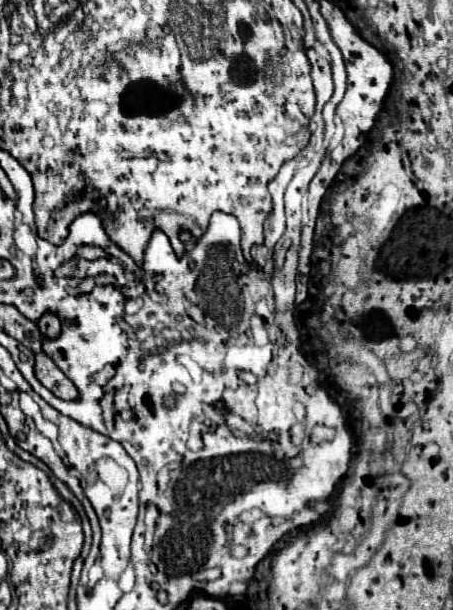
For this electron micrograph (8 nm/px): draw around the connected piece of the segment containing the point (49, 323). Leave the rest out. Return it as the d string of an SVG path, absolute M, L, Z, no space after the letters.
M45 313L45 315L37 321L37 327L39 327L39 331L41 331L45 337L49 337L49 339L55 339L55 337L59 335L59 331L61 331L61 323L59 323L59 319L57 319L53 313Z

